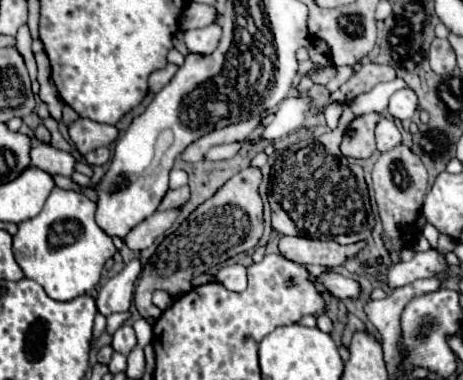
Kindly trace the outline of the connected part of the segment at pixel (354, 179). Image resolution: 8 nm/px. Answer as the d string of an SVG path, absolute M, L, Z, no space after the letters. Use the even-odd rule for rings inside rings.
M338 128L322 138L290 146L272 166L268 202L272 206L272 228L280 234L334 240L354 244L370 236L374 216L370 212L364 172L340 152L344 130Z

